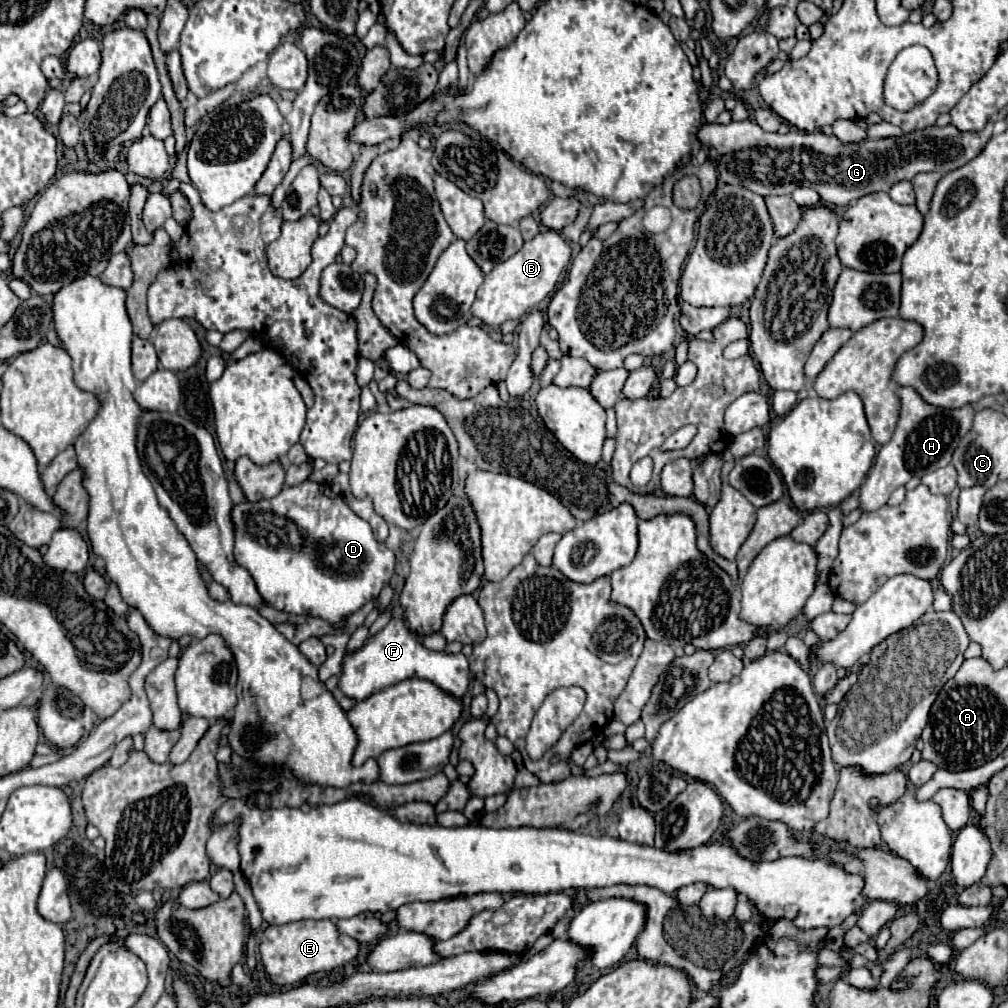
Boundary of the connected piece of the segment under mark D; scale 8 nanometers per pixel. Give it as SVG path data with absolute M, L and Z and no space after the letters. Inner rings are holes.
M306 480L298 486L284 488L272 500L242 502L234 506L232 518L236 528L234 558L252 574L260 596L270 608L338 622L378 596L384 582L394 574L394 552L374 538L370 524L358 518L328 484Z

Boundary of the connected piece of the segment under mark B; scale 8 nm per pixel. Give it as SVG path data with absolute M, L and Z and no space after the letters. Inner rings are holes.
M544 230L534 240L524 242L524 246L508 260L496 264L482 288L478 290L476 302L472 304L472 316L480 318L484 326L498 328L506 320L520 320L530 314L558 284L558 278L570 262L570 246L556 230Z

